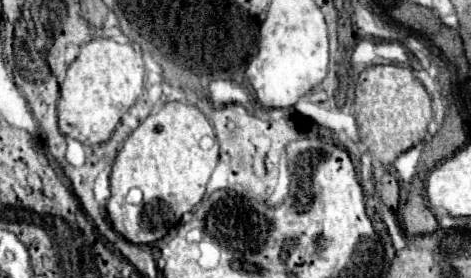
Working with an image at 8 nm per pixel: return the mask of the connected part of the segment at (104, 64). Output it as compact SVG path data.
M93 39L85 43L77 59L67 67L57 103L59 129L63 135L85 145L97 145L111 137L123 111L127 111L145 85L145 65L133 45L121 45L113 39Z

